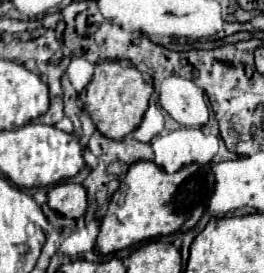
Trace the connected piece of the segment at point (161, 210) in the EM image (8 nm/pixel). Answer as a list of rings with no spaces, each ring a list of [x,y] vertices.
[[[152,161],[132,163],[118,191],[112,195],[108,211],[102,219],[98,233],[98,251],[108,255],[140,241],[154,239],[158,235],[172,235],[190,231],[202,213],[208,209],[208,195],[212,193],[212,163],[190,163],[176,173],[166,173]]]

